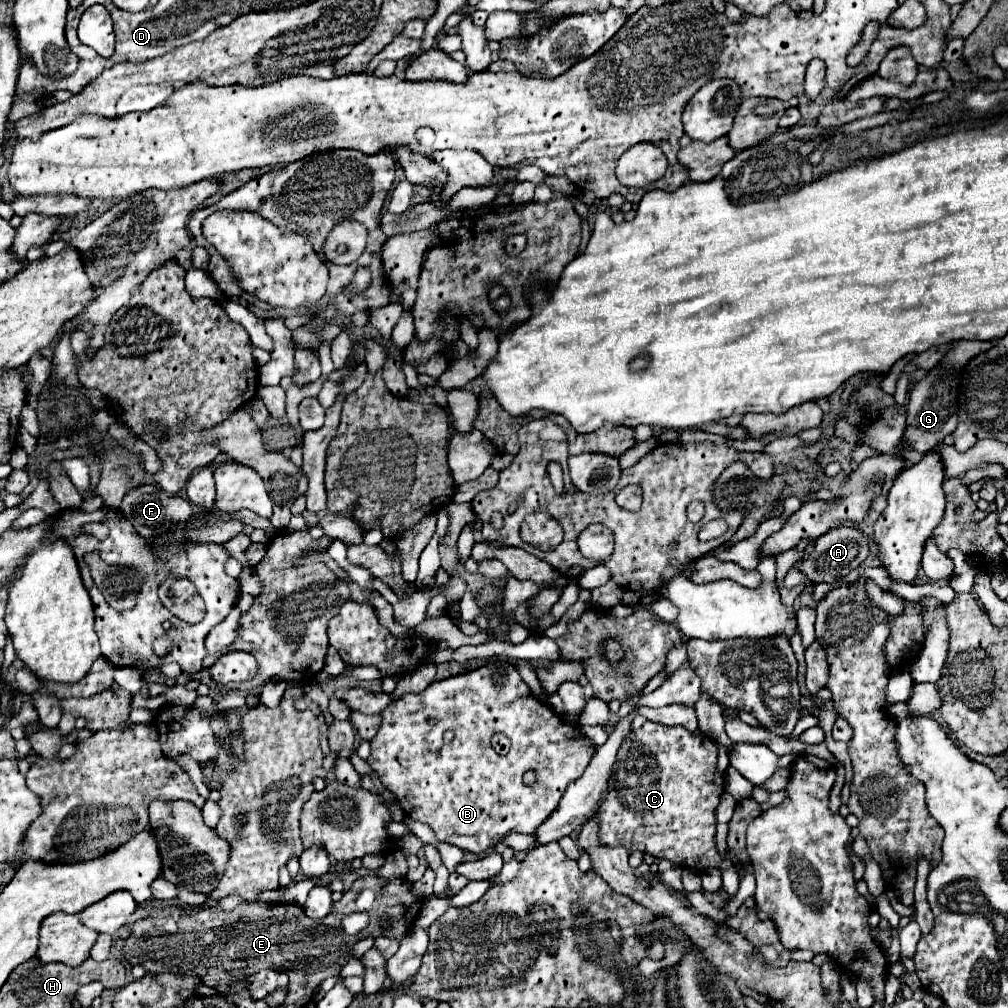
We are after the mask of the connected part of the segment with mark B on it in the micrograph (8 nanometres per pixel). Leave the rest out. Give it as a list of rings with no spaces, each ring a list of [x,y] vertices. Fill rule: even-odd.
[[[499,660],[497,664],[487,664],[479,670],[473,670],[473,672],[467,672],[467,674],[459,674],[459,676],[453,676],[453,678],[447,678],[447,680],[439,680],[439,682],[433,682],[423,694],[405,694],[403,698],[391,702],[385,710],[383,710],[383,724],[379,728],[379,732],[375,734],[375,738],[371,740],[371,758],[369,758],[369,766],[379,774],[381,782],[395,794],[395,798],[399,800],[399,806],[405,810],[405,814],[417,822],[423,822],[427,824],[439,842],[447,842],[447,844],[453,844],[461,850],[467,850],[467,852],[473,852],[473,854],[479,854],[479,852],[485,852],[485,850],[491,850],[495,848],[497,842],[501,842],[507,834],[511,832],[521,832],[521,834],[535,834],[535,830],[541,826],[541,822],[545,818],[549,818],[549,814],[555,810],[555,806],[559,804],[565,788],[577,780],[585,768],[589,766],[591,762],[591,754],[595,752],[595,746],[593,742],[583,734],[579,732],[579,728],[571,726],[571,724],[565,724],[549,706],[541,704],[533,694],[531,690],[527,688],[527,684],[523,682],[523,678],[519,676],[519,672],[515,670],[515,666],[511,662],[503,662]],[[445,732],[453,732],[455,738],[451,742],[445,742]],[[497,732],[503,732],[505,736],[509,736],[511,740],[511,750],[507,756],[499,756],[493,748],[491,748],[491,736],[497,734]],[[527,770],[533,770],[537,772],[537,780],[533,784],[533,788],[527,788],[523,786],[521,778]]]

